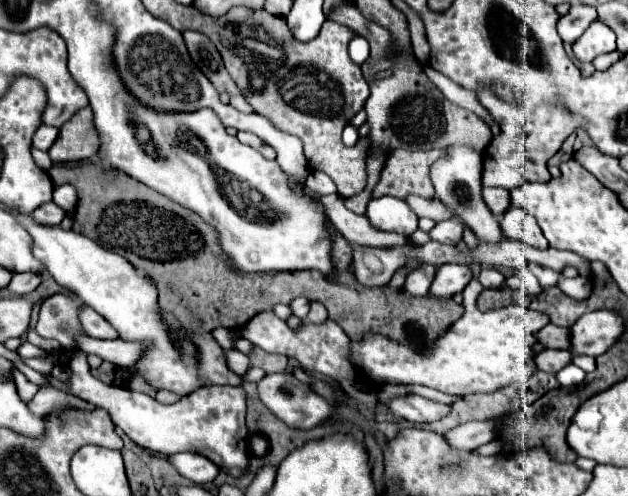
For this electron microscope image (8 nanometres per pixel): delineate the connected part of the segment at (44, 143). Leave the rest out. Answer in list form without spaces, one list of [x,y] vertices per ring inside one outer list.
[[[40,125],[40,127],[36,129],[36,133],[34,133],[32,143],[34,143],[34,147],[38,147],[38,149],[42,149],[42,151],[48,151],[48,149],[52,147],[52,143],[56,141],[56,137],[58,137],[58,129],[56,129],[56,127]]]

